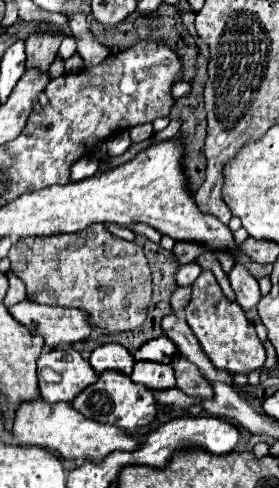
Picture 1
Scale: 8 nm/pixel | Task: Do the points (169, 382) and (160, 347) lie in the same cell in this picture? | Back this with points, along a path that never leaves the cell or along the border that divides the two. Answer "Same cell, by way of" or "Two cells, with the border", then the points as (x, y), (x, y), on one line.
Two cells, with the border (136, 362), (147, 361), (158, 362), (163, 364), (170, 363)

